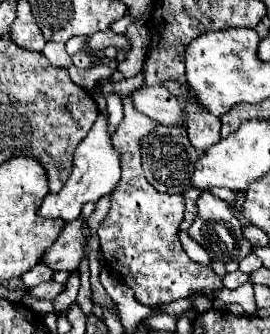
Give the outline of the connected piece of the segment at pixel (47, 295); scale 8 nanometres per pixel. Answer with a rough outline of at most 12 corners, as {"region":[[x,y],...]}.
{"region":[[55,281],[27,289],[31,297],[55,299],[63,285]]}

